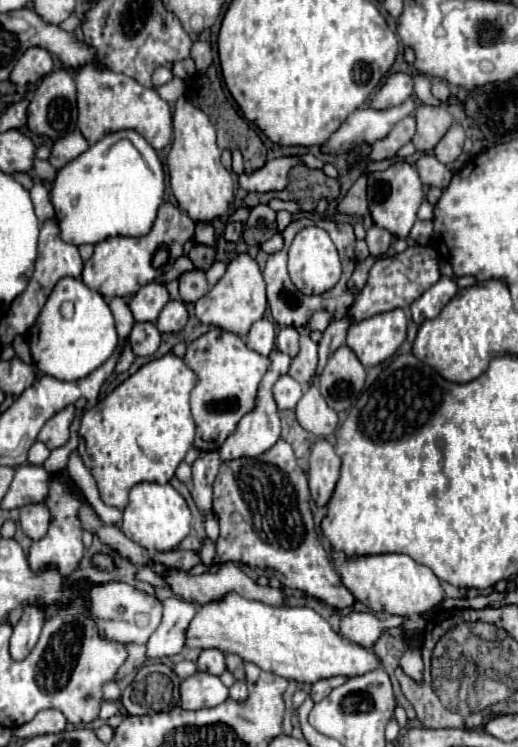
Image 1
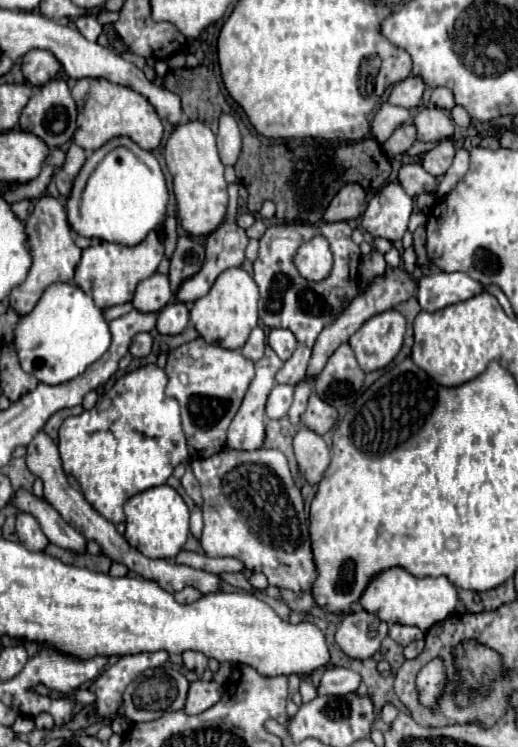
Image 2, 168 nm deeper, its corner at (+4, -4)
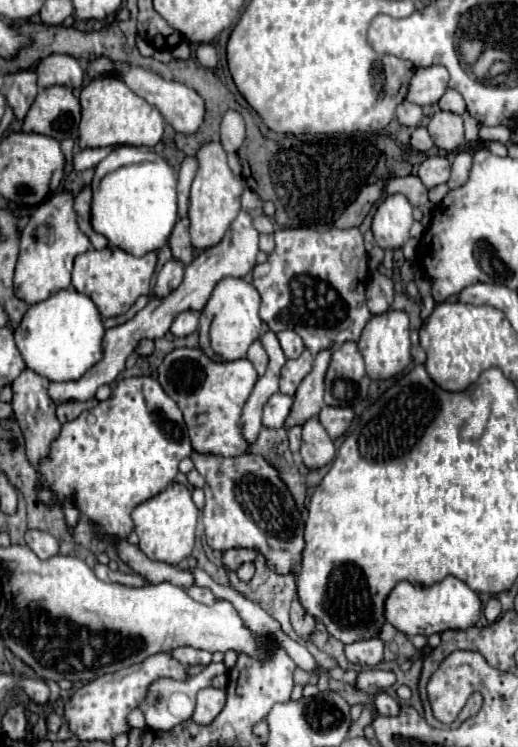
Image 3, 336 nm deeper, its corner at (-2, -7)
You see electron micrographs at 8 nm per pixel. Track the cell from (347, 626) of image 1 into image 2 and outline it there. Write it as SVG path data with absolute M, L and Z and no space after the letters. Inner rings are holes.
M358 610L356 614L342 618L336 630L336 642L346 656L366 660L374 656L386 634L388 626L380 618L366 610Z

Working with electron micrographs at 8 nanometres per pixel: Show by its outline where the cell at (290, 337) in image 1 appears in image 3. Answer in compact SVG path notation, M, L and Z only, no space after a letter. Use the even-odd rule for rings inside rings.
M286 329L286 331L280 331L280 333L276 333L276 335L278 335L280 347L282 347L286 359L294 359L294 357L298 357L298 353L302 353L304 343L302 343L302 339L300 339L298 333Z

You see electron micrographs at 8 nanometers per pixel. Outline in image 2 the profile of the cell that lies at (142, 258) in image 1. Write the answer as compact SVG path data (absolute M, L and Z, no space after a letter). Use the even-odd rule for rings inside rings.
M150 232L136 246L98 242L98 244L92 244L90 248L82 250L82 258L76 264L74 284L80 286L88 296L92 296L92 300L96 302L96 306L100 306L100 310L108 310L112 306L130 302L138 282L150 278L156 272L162 256L164 256L164 246L162 246L158 232Z

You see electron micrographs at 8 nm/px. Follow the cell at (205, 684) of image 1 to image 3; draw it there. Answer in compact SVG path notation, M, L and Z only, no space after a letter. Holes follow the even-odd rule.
M206 687L198 693L196 699L196 709L192 715L192 721L200 723L200 725L208 725L216 719L216 715L222 711L226 703L226 691L224 689L214 689L214 687Z

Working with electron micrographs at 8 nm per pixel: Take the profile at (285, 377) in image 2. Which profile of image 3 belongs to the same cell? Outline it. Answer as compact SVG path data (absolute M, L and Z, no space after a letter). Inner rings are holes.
M304 349L298 359L286 361L286 365L282 367L282 375L280 375L280 391L286 395L294 395L300 381L310 373L312 361L314 357L310 355L308 349Z

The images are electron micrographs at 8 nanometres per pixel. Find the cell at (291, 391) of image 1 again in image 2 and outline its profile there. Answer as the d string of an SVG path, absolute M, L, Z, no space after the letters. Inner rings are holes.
M276 384L268 396L268 402L266 402L266 416L268 418L286 416L290 410L290 404L292 404L292 394L294 394L294 386Z

